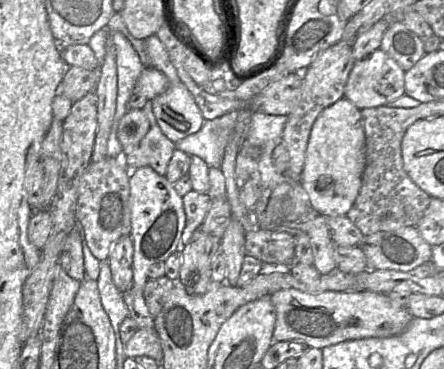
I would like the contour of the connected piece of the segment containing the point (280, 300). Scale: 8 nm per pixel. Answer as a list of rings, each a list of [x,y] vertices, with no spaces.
[[[282,289],[273,293],[270,300],[276,311],[273,341],[303,341],[309,348],[323,349],[343,341],[369,337],[391,337],[403,332],[414,318],[407,307],[394,304],[387,294],[371,291],[308,293],[297,289]]]

